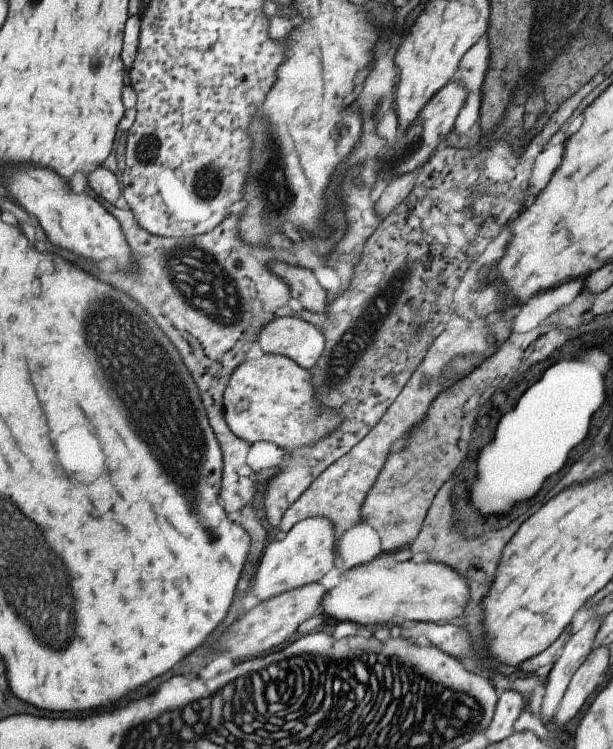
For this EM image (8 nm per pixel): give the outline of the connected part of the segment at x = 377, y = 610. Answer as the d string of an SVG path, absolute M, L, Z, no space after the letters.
M392 558L376 559L363 565L345 568L344 573L340 576L339 584L324 593L320 603L320 614L326 614L334 620L348 620L356 624L364 624L364 626L378 624L378 622L388 624L392 620L394 620L394 624L404 622L404 620L414 620L414 622L458 620L468 599L469 592L466 580L455 570L442 563L427 561L417 564L411 560L399 562Z

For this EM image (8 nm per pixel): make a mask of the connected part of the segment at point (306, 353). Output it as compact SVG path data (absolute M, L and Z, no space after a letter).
M278 317L267 322L258 340L265 353L287 356L306 370L315 365L325 345L322 330L297 317Z

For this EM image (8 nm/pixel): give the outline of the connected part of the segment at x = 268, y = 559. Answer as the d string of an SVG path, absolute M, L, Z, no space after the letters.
M312 517L297 522L286 534L286 538L264 548L258 569L250 581L254 596L262 602L286 591L317 583L334 568L335 541L333 524L329 520Z

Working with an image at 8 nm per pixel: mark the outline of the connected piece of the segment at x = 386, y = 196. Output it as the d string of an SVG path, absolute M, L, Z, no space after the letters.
M421 167L412 173L406 173L390 181L375 202L376 215L380 219L385 219L401 202L408 198L410 191L414 188L415 178L420 170Z

